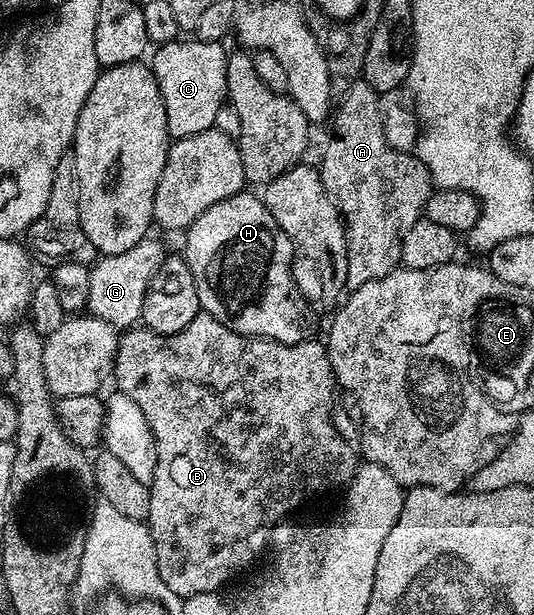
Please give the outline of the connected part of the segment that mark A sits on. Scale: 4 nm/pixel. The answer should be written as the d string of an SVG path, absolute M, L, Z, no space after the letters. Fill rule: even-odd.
M363 79L354 80L348 91L340 94L331 121L337 124L337 134L330 139L329 146L321 157L319 172L325 192L337 202L341 221L345 225L347 239L345 284L350 290L354 290L363 287L363 283L371 283L371 279L383 279L383 275L401 265L403 235L416 221L422 220L425 204L435 186L420 157L412 152L389 146L383 135L380 96L377 90L372 89Z

